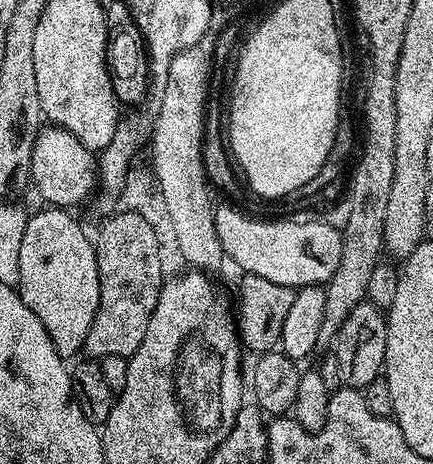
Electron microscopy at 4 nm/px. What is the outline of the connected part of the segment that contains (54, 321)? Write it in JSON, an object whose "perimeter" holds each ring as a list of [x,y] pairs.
{"perimeter":[[[46,205],[35,215],[31,214],[26,221],[24,235],[20,244],[19,281],[16,286],[18,295],[40,317],[40,325],[44,325],[44,333],[52,337],[52,345],[56,353],[63,357],[71,357],[86,346],[88,329],[92,329],[92,321],[96,317],[96,309],[100,305],[100,273],[96,269],[96,253],[91,236],[82,232],[82,227],[73,219],[69,210],[53,205]]]}

